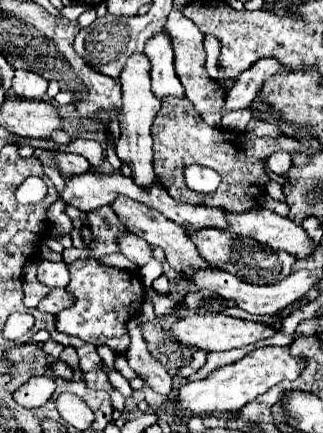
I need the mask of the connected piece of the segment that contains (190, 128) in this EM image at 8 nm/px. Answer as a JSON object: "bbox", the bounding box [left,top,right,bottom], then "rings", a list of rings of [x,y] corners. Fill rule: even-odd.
{"bbox":[153,98,299,212],"rings":[[[171,98],[163,100],[159,114],[155,116],[153,128],[153,168],[157,180],[169,192],[171,198],[185,202],[185,204],[203,204],[203,206],[217,206],[229,212],[247,212],[257,208],[257,198],[265,194],[265,184],[269,176],[265,174],[263,158],[271,156],[273,152],[297,152],[299,142],[293,138],[277,136],[277,138],[247,138],[239,132],[229,132],[223,128],[211,128],[203,122],[201,116],[191,116],[191,102],[187,98]],[[189,164],[201,164],[213,168],[221,176],[221,184],[211,194],[199,194],[187,188],[183,178],[183,168]]]}

